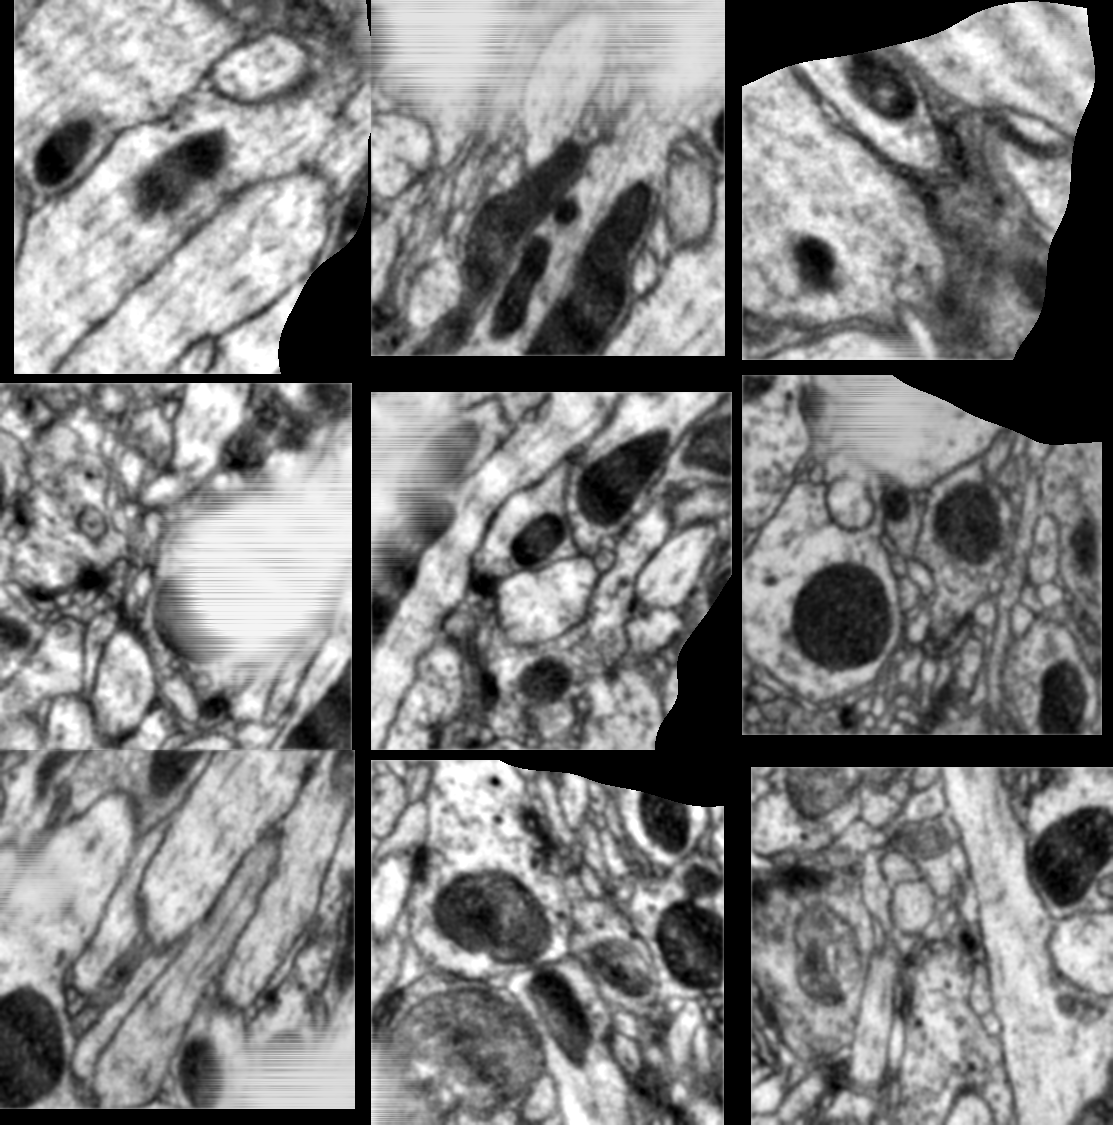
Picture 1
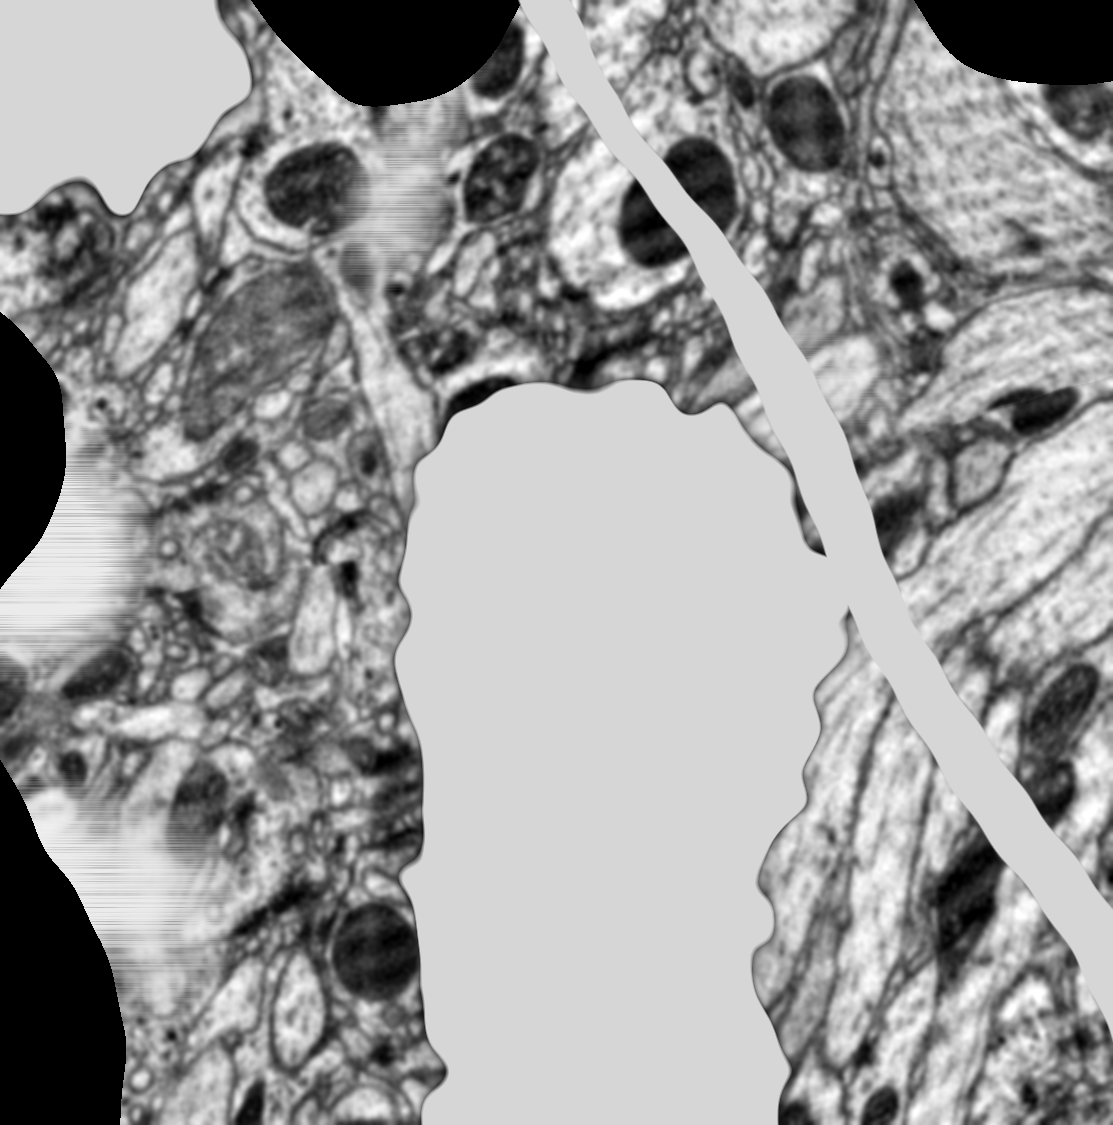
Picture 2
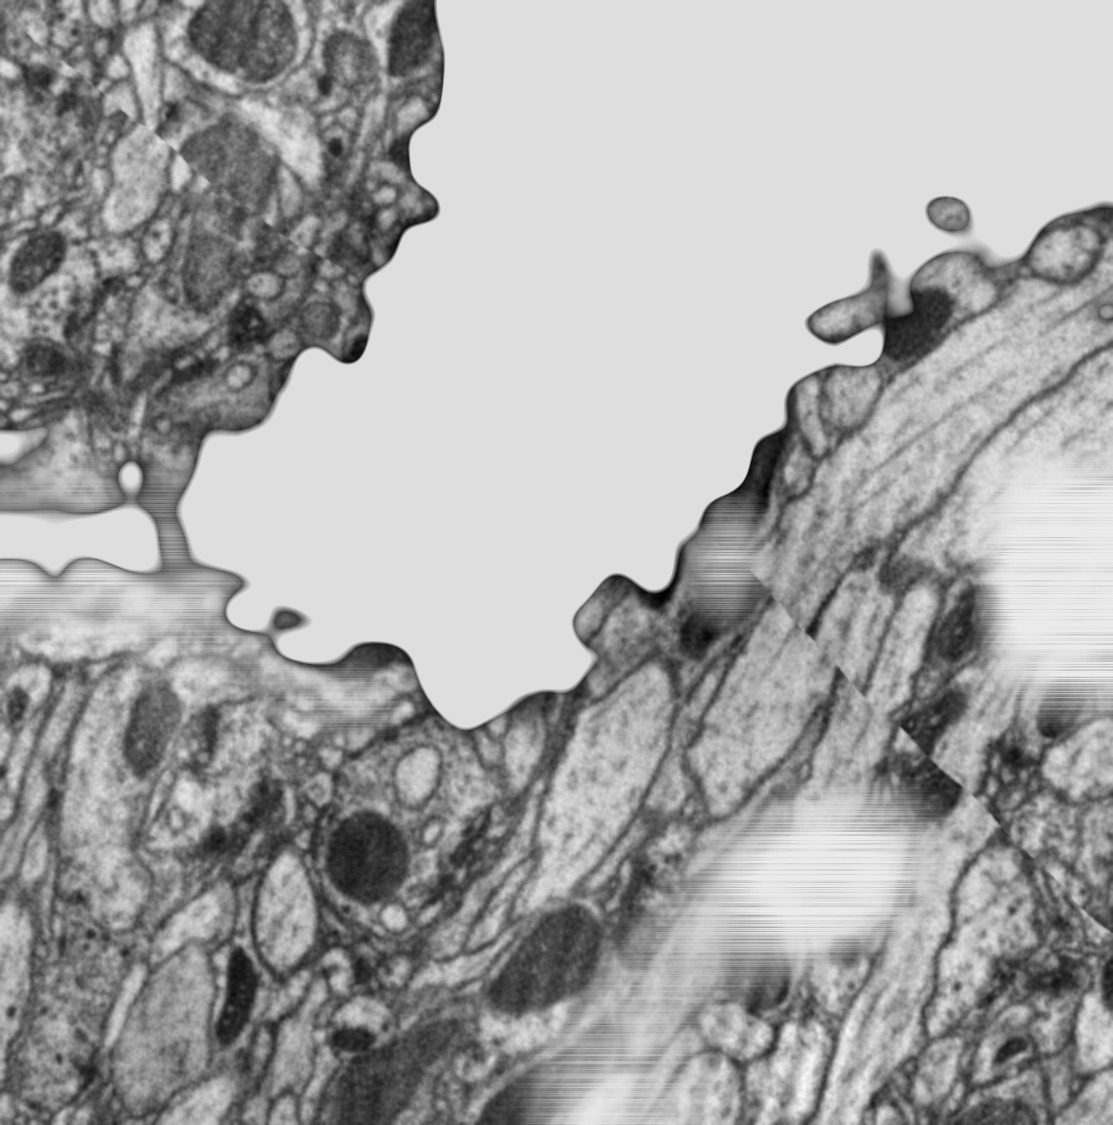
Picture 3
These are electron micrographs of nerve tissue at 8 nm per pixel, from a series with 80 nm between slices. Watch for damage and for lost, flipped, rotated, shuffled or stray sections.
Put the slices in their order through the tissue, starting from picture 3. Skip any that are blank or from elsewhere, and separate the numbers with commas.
3, 2, 1

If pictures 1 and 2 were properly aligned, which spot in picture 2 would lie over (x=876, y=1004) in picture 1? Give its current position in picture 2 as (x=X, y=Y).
(x=317, y=583)

